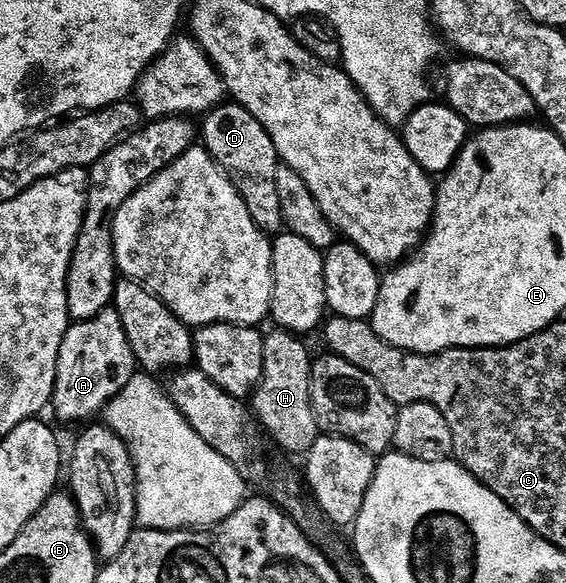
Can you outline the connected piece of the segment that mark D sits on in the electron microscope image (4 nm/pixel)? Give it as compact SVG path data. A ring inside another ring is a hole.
M229 102L216 106L201 119L201 145L230 175L230 181L242 193L242 199L254 223L267 232L281 231L284 221L278 200L278 184L275 181L280 169L280 159L272 144L272 136L268 136L260 120L256 120L256 116L252 116L245 105L237 106L236 103Z

